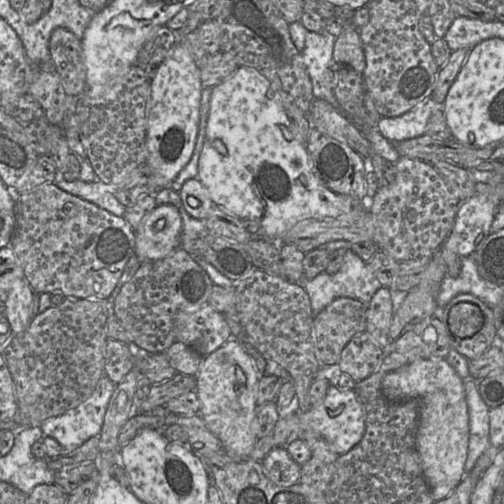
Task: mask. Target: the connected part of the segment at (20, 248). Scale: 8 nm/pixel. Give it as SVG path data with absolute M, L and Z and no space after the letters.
M52 182L15 195L15 227L9 246L34 292L60 290L66 298L106 300L117 285L126 263L135 255L135 231L123 216L115 216L61 190Z

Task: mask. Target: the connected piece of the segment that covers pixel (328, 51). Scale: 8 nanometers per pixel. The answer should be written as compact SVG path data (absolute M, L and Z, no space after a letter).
M324 30L322 32L308 31L301 55L312 82L315 99L329 102L347 116L341 109L332 90L333 72L340 69L333 59L336 38Z

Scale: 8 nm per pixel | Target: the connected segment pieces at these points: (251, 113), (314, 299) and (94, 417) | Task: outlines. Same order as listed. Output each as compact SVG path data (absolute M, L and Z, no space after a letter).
M246 66L239 67L227 80L212 88L197 179L220 209L240 220L258 220L264 232L278 241L282 241L285 233L300 222L334 219L361 206L351 197L336 194L324 185L306 146L295 137L269 80L258 70Z
M348 249L337 273L320 273L313 279L305 280L303 287L315 316L337 298L351 298L368 305L382 285L369 264Z
M103 375L90 397L79 406L43 420L39 425L43 435L54 438L64 452L75 450L91 437L99 437L116 385Z

